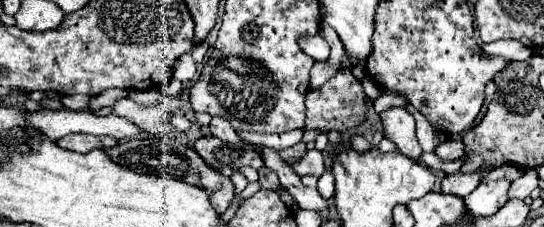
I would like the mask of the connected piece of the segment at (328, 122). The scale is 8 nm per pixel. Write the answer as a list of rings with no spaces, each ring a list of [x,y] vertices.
[[[343,63],[339,67],[339,71],[321,89],[311,89],[307,93],[305,105],[307,105],[307,119],[305,119],[303,131],[317,129],[317,131],[325,133],[325,131],[333,131],[335,129],[335,131],[347,135],[355,127],[359,127],[365,121],[365,117],[367,117],[367,101],[365,101],[363,87],[353,77],[351,67],[347,69]]]

